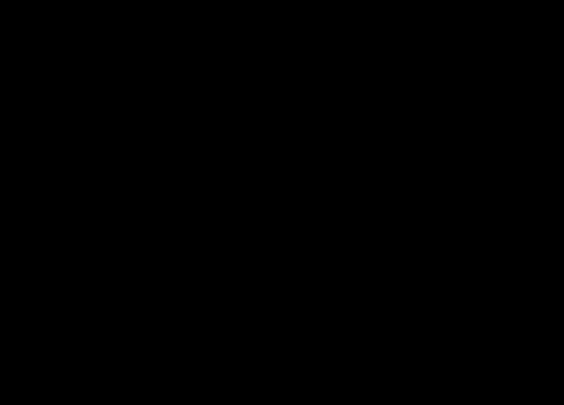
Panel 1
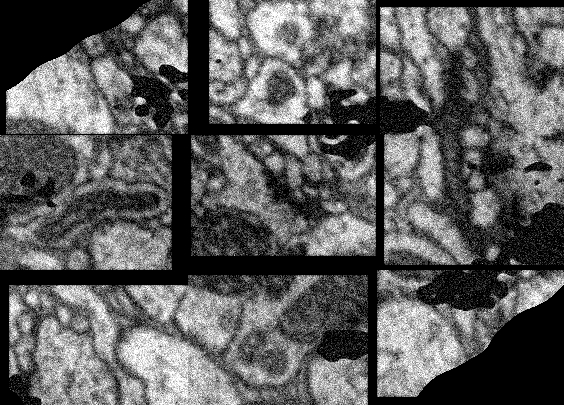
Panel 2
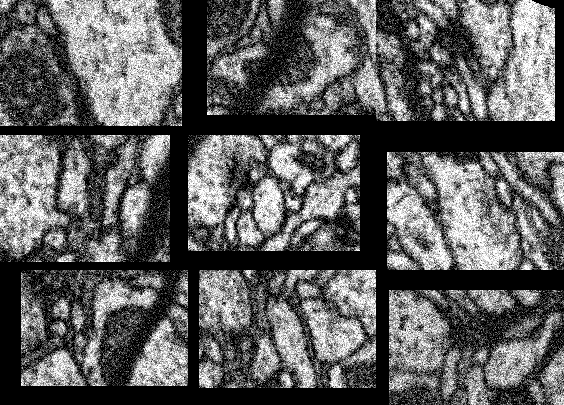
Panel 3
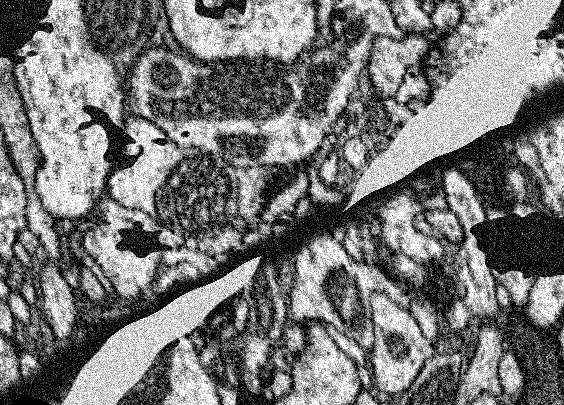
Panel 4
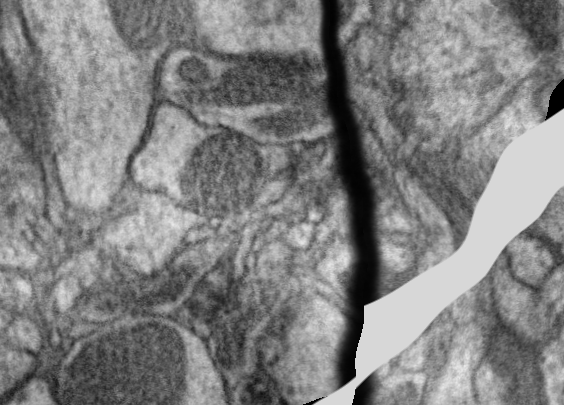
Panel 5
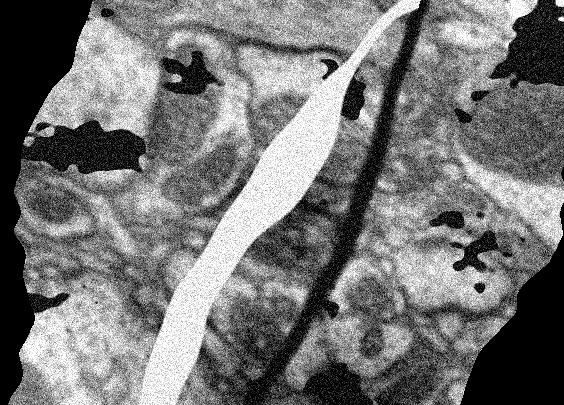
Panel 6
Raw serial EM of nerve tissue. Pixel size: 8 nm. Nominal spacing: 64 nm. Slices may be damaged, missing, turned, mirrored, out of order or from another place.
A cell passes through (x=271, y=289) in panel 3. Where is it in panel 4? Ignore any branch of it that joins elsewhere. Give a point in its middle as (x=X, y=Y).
(x=297, y=339)

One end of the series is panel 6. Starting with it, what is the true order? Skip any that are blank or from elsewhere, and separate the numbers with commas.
6, 5, 4, 2, 3

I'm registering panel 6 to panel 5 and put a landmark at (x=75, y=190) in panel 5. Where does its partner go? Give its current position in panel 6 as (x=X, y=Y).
(x=366, y=11)

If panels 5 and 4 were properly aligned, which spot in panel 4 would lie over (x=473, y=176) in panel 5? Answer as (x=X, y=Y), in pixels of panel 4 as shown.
(x=526, y=188)

